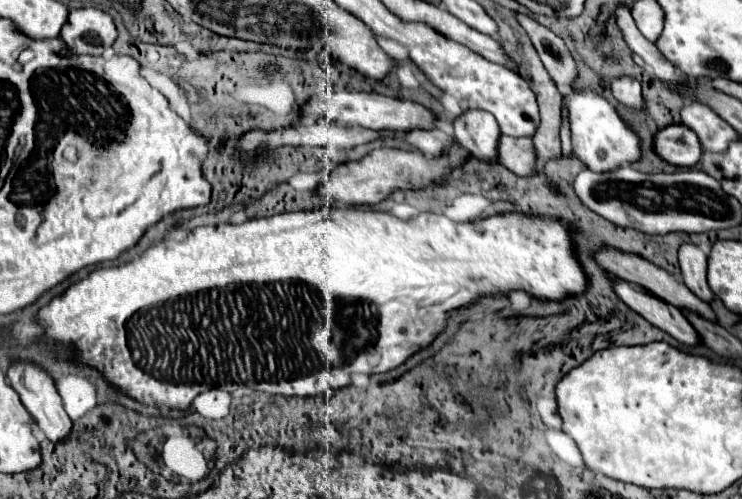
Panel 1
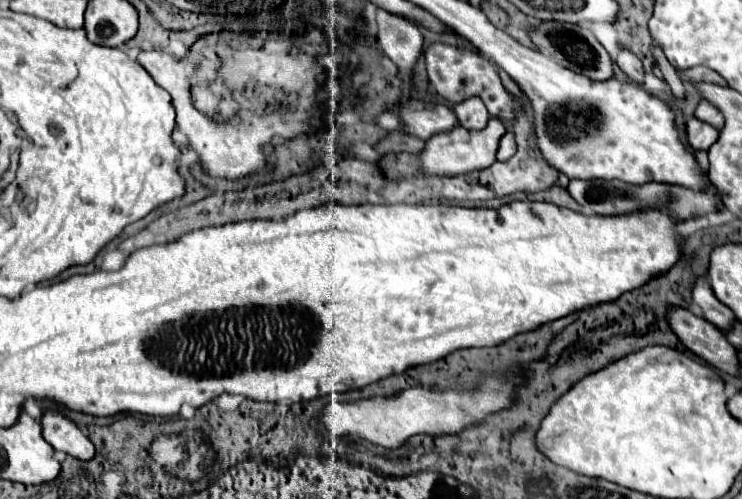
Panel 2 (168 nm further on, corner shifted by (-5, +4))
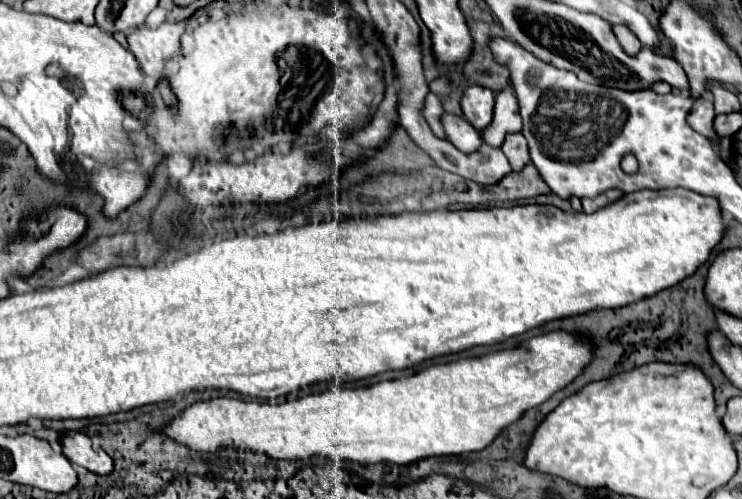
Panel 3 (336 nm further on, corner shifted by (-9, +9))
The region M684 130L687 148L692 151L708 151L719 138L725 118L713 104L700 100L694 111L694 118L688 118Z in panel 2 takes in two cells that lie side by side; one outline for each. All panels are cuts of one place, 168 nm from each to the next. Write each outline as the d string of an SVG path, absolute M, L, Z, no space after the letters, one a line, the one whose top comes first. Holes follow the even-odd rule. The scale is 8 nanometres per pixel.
M700 100L697 108L695 108L694 118L712 125L712 127L717 131L723 130L725 123L723 114L721 114L713 104L708 103L708 101L705 100Z
M688 118L684 130L687 137L687 148L692 151L708 151L719 138L719 132L712 125L697 118Z

